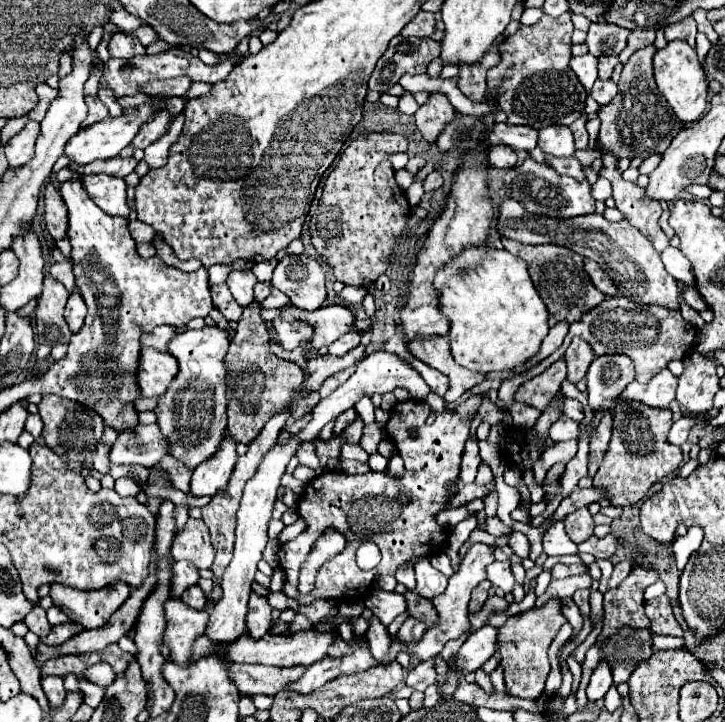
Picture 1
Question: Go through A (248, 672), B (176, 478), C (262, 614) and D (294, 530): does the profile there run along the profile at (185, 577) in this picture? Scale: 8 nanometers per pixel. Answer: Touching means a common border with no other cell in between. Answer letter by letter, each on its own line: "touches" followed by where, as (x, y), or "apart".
A: apart
B: apart
C: apart
D: apart

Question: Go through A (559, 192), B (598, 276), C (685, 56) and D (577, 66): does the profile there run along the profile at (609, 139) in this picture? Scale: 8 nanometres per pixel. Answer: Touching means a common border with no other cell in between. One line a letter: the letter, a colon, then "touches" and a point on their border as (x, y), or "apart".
A: apart
B: apart
C: touches (658, 88)
D: apart

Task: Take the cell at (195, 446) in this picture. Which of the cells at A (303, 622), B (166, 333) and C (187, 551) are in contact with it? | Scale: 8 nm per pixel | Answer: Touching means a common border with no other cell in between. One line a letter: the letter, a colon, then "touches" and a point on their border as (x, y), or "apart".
A: apart
B: touches (169, 341)
C: apart

